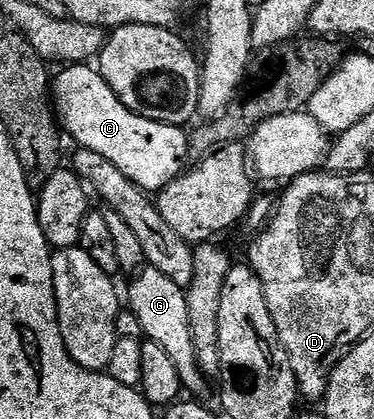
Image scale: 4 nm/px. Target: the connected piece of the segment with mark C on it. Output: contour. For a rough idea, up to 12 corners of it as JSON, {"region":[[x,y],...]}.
{"region":[[93,65],[52,82],[61,129],[160,191],[192,149],[183,127],[129,110]]}

